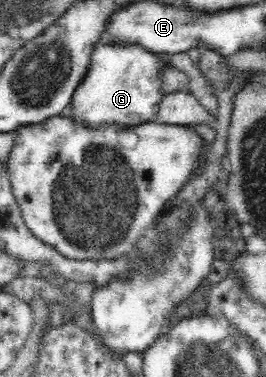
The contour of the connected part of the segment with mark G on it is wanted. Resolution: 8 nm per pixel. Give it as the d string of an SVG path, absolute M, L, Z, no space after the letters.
M110 32L98 42L93 52L86 77L77 86L70 100L70 120L82 130L91 133L105 133L106 130L125 131L149 122L159 122L159 110L168 94L164 90L164 71L169 68L169 64L164 56L144 48L140 43L114 39Z

